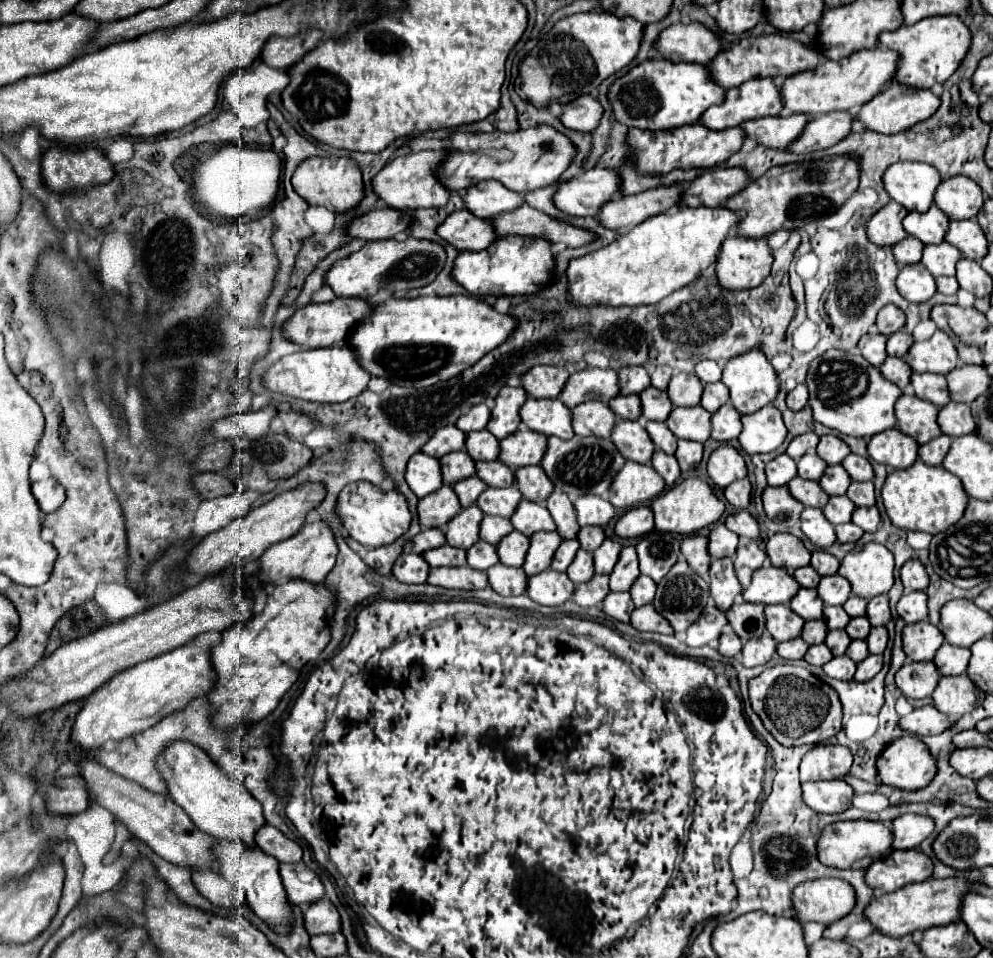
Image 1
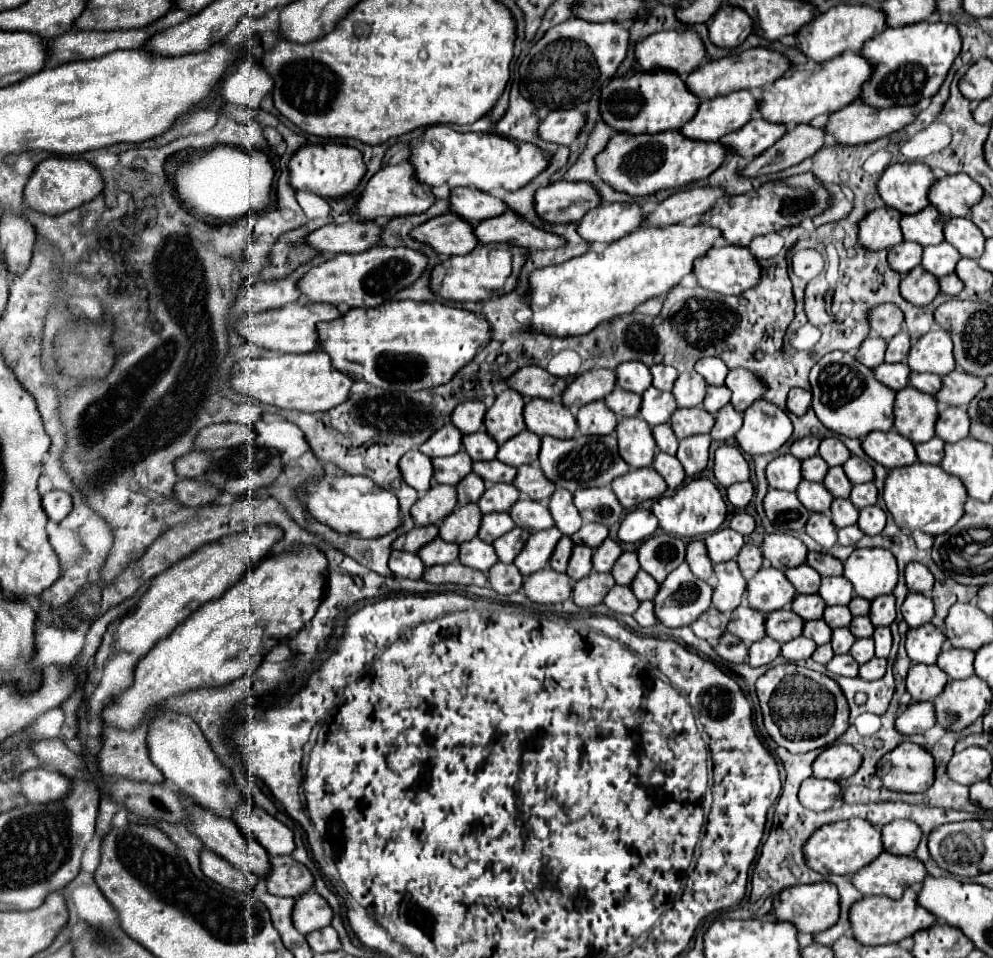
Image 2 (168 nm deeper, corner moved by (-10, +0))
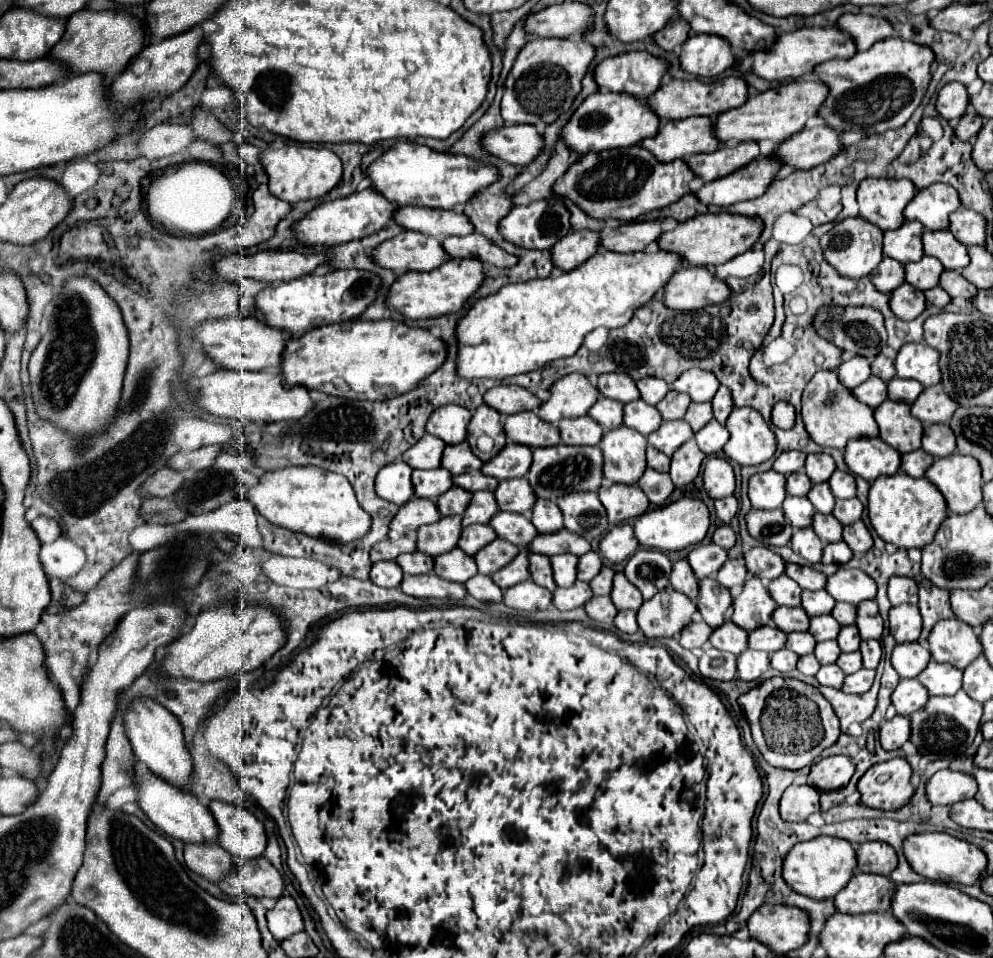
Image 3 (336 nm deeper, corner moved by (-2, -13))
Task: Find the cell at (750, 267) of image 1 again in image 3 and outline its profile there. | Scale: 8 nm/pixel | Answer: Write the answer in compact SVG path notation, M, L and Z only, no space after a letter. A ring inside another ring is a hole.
M683 267L663 287L663 305L675 311L699 309L727 299L727 285L705 267Z

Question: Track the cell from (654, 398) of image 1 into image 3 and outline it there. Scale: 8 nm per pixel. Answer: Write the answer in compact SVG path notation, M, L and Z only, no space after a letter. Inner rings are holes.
M643 399L631 401L623 409L623 425L639 431L641 435L649 435L661 425L661 415L655 407L643 403Z

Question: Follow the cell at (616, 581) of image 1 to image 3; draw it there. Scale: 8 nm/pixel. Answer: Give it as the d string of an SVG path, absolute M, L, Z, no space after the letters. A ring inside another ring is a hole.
M603 567L599 571L597 577L591 579L591 589L593 589L593 595L609 595L611 593L611 583L613 583L613 575L615 571L611 567Z

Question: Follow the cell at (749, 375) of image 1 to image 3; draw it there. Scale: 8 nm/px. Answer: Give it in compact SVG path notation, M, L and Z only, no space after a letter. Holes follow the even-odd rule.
M721 385L719 391L715 393L711 405L713 405L713 417L723 425L731 413L731 391L727 391L727 387Z

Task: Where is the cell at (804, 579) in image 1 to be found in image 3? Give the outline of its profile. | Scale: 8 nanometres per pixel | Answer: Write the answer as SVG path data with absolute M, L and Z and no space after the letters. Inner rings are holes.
M781 575L775 581L771 581L767 591L769 591L769 595L773 597L773 601L777 605L789 605L789 607L797 607L799 605L801 587L793 579L787 579L785 575Z

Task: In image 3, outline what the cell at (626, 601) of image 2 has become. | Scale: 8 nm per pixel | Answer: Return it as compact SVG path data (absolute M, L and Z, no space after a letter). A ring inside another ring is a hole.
M591 597L585 603L585 611L593 621L601 621L601 623L613 623L613 617L617 615L611 597Z

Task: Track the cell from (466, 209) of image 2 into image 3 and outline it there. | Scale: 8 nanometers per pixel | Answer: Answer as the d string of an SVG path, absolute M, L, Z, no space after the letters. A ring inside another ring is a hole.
M399 207L393 213L393 223L397 223L399 227L405 227L409 231L419 231L425 233L429 237L449 237L449 235L467 235L471 233L471 223L467 223L467 219L463 219L461 211L427 211L427 207Z

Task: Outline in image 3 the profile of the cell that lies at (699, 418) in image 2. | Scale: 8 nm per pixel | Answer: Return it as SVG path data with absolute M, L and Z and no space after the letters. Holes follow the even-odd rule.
M683 419L663 421L657 431L647 435L647 443L671 457L679 449L679 445L683 445L691 437L693 437L693 431L691 431L691 427L687 427L687 421L683 421Z

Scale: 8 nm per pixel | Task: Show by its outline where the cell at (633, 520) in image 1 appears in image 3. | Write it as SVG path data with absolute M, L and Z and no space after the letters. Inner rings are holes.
M631 525L613 527L599 543L599 553L611 565L627 561L637 549L639 549L639 541L635 539Z

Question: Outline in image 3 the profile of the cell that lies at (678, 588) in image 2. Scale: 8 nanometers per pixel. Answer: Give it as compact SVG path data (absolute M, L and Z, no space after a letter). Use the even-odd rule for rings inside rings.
M671 587L659 591L651 601L645 601L637 611L639 629L645 637L677 637L681 627L691 621L691 615L697 611L695 603L689 597L671 591Z

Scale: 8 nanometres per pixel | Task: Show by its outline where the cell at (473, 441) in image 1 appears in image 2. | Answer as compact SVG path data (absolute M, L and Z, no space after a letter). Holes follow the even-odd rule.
M479 430L475 434L463 436L463 448L477 462L477 460L493 460L497 456L499 444L485 430Z

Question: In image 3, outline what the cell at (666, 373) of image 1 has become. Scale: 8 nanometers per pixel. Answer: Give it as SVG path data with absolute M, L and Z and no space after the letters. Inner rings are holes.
M645 377L637 381L637 389L641 393L641 399L649 405L657 405L669 393L669 385L659 377Z

